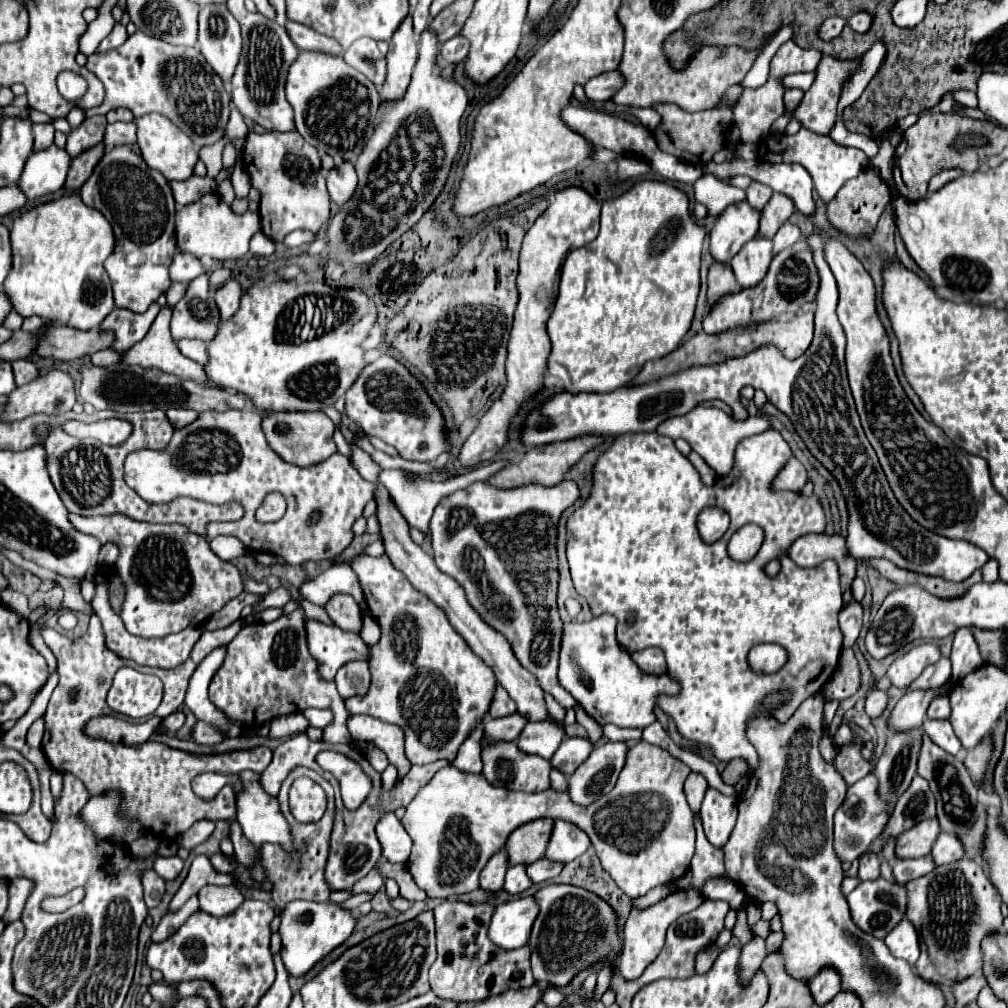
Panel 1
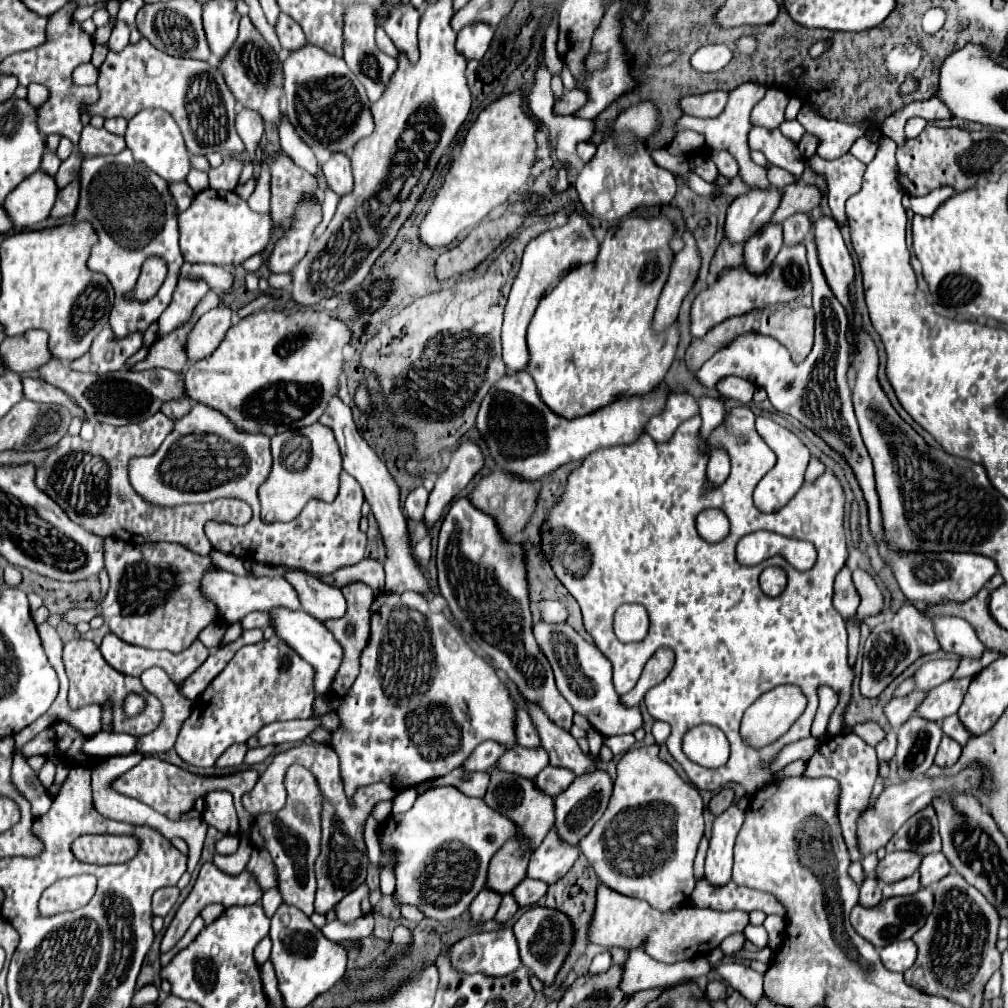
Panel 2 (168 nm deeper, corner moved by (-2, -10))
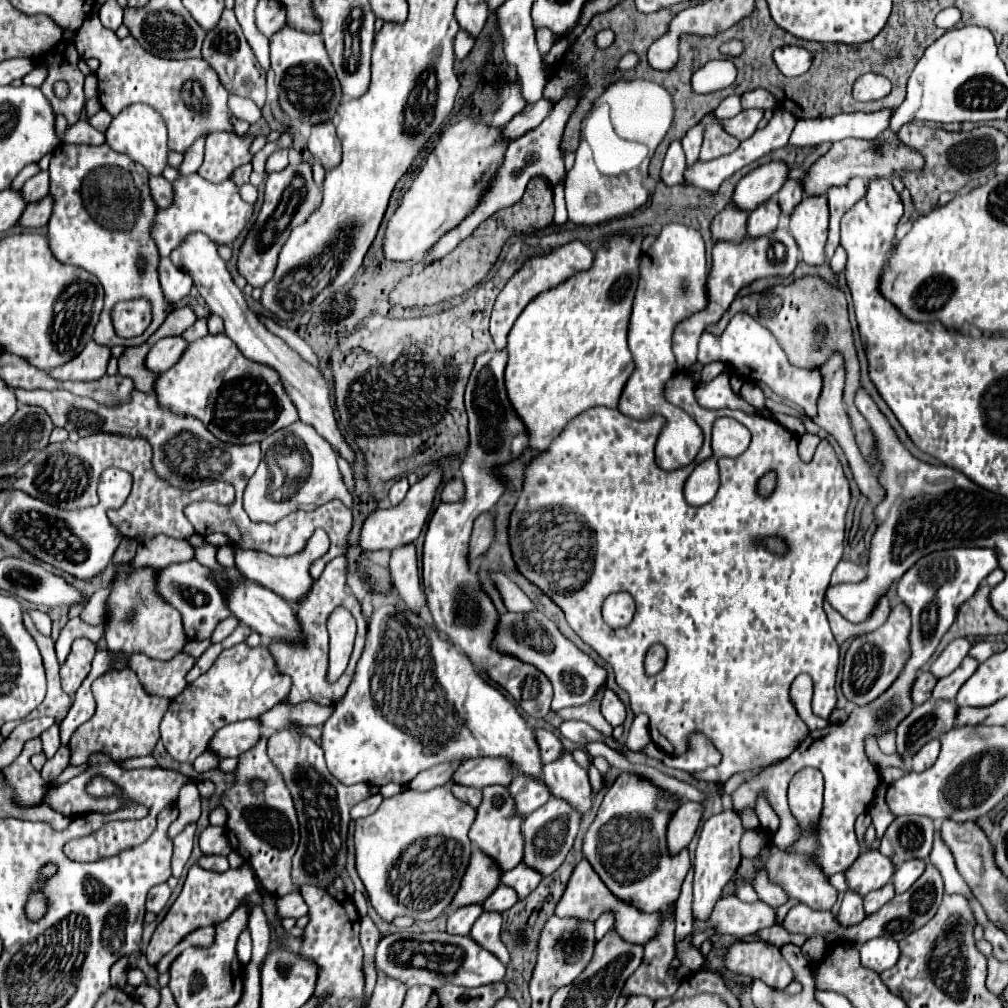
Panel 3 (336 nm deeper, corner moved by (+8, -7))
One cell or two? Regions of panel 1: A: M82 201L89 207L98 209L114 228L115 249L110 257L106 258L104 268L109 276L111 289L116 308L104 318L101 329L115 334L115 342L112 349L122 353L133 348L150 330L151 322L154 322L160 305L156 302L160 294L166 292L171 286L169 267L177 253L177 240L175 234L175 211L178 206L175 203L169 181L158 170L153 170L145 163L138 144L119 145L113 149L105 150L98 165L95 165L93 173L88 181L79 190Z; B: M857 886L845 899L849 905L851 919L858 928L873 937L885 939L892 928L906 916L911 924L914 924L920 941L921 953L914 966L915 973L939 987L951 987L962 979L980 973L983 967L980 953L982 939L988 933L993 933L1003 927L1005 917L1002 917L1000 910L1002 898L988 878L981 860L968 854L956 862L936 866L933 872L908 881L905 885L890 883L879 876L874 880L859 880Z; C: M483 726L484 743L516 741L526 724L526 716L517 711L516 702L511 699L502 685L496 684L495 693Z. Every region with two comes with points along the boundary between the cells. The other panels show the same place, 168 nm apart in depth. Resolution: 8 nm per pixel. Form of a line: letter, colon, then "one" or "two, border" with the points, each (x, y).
A: two, border (155, 301), (142, 312), (132, 311), (124, 307), (116, 307)
B: two, border (905, 885), (906, 900), (905, 915)
C: two, border (516, 711), (508, 715), (488, 718)

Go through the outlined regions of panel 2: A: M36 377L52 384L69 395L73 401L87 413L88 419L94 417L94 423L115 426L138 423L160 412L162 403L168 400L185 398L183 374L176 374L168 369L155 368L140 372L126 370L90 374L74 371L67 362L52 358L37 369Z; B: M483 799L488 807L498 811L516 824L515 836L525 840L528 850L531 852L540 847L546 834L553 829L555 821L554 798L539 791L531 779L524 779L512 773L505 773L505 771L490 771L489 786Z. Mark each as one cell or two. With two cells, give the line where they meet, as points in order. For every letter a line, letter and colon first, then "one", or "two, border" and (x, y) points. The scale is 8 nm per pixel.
A: one
B: one

